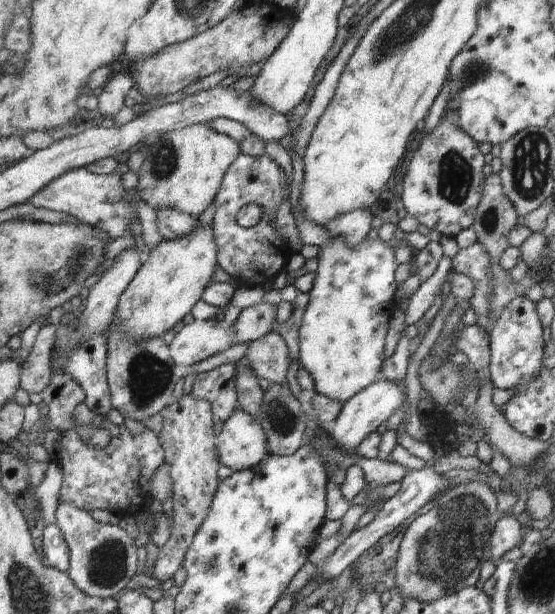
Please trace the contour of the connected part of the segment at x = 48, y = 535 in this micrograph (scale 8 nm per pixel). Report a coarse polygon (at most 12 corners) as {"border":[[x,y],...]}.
{"border":[[58,525],[44,528],[43,563],[67,573],[70,552]]}

